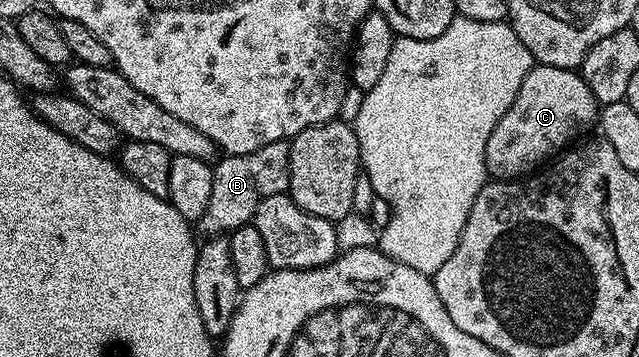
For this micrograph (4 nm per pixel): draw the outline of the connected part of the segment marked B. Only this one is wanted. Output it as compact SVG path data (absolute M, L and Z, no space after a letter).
M290 141L267 142L267 146L259 146L259 150L251 150L251 154L231 156L222 155L213 164L213 185L211 186L211 202L207 202L207 210L201 215L199 227L212 238L242 228L246 222L252 221L255 210L263 198L271 198L271 194L288 193L289 190L289 145Z

